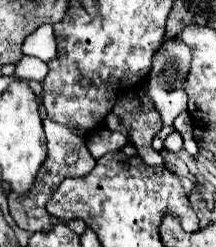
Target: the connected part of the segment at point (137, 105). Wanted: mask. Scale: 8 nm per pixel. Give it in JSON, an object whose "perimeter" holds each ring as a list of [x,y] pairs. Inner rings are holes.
{"perimeter":[[[140,89],[138,97],[120,101],[106,117],[106,125],[114,131],[120,129],[138,147],[138,155],[146,163],[166,165],[166,159],[152,149],[152,139],[160,133],[162,119],[152,101],[144,95],[144,89]]]}

